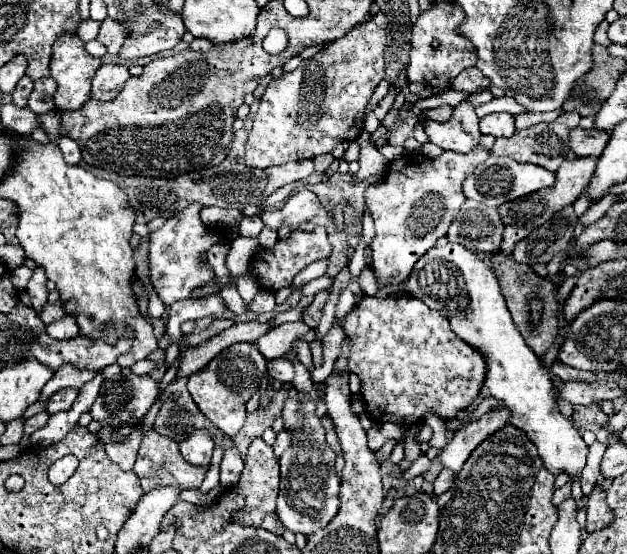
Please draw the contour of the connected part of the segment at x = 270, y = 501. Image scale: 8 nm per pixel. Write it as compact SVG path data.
M256 438L250 448L248 448L248 454L246 454L246 466L244 466L244 472L240 476L240 482L234 486L234 490L244 496L246 500L246 508L236 512L234 518L238 522L242 522L244 526L258 526L258 528L266 528L266 530L272 530L274 534L282 534L282 524L276 520L276 496L278 496L278 482L280 482L280 476L278 476L278 460L272 452L272 446L264 444L264 440Z

